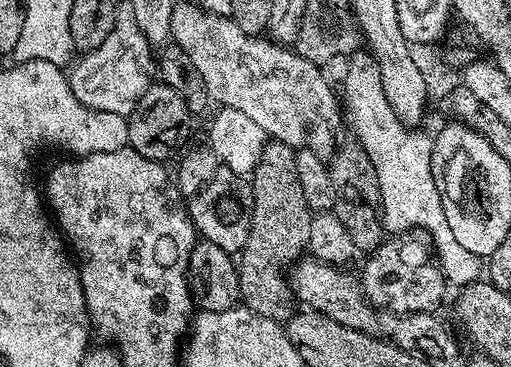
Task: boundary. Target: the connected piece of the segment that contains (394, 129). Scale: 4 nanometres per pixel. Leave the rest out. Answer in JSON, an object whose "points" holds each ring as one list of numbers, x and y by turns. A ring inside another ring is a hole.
{"points":[[357,50,352,53,351,56,347,57,346,63,348,64,344,68,344,96,342,92,342,104,346,109,346,116,352,119,352,128,355,139,363,146,366,150,366,154,370,154,370,162,374,162,374,170,378,174,378,190,380,191,380,210,382,213,382,223,387,229,391,224,405,224,409,230,416,230,415,228,421,228,422,231,428,232,427,239,430,241,431,247,434,249,435,259,438,261,440,268,444,272,445,281,449,285,456,284,455,286,463,286,465,284,473,284,482,276,482,260,481,257,470,254,470,250,465,250,463,246,458,243,454,238,454,233,450,231,450,222,446,222,446,214,442,210,442,202,440,201,440,191,436,185,436,179,432,173,432,142,433,137,427,136,426,133,420,132,424,130,417,130,415,127,409,126,402,123,398,118,398,114,394,114,394,110,390,106,390,102,386,102,386,90,382,90,382,74,378,74,378,62,373,58,371,52,367,50]]}

